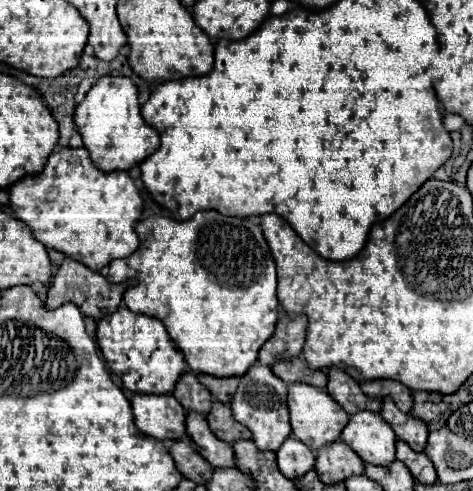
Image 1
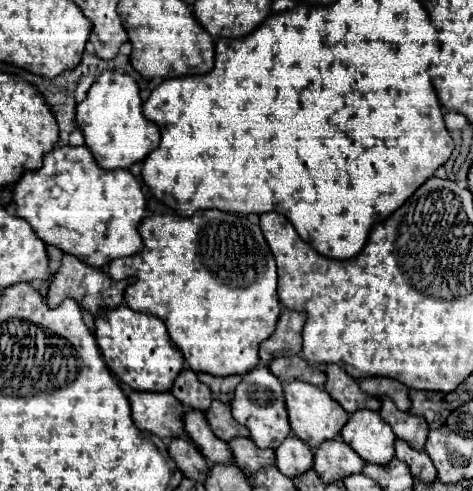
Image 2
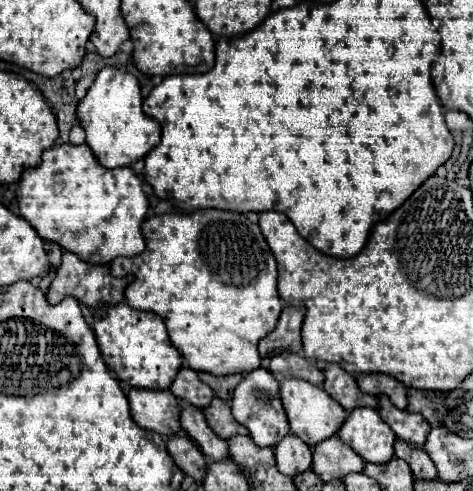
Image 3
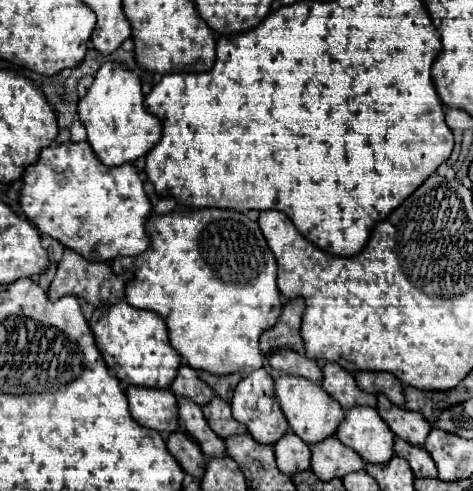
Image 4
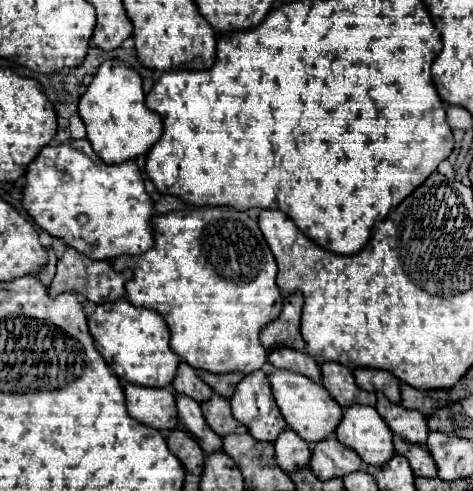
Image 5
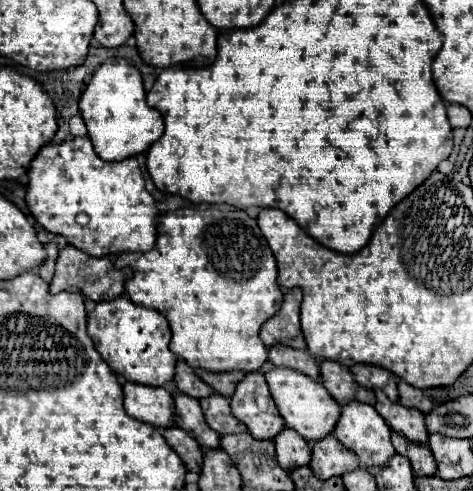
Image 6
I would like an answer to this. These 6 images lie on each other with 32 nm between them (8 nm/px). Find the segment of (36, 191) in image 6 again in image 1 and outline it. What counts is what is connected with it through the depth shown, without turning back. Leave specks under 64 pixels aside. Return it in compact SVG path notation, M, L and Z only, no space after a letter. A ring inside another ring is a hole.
M86 148L54 150L38 178L12 184L10 208L48 250L62 252L94 272L116 258L130 256L140 244L134 224L142 216L142 198L134 180L126 172L98 170Z

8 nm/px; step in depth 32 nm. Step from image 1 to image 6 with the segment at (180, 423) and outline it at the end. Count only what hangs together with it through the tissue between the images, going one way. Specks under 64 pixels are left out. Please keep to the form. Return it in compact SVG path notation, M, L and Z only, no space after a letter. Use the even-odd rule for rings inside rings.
M126 382L124 406L132 418L142 420L144 424L152 424L154 428L174 426L174 400L168 388L152 388Z

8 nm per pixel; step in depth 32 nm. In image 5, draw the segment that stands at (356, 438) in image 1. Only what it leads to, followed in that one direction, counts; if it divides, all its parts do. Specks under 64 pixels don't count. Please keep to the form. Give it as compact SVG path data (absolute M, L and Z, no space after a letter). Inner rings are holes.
M354 404L346 408L334 434L344 446L358 452L368 466L380 466L394 456L394 434L372 406Z

